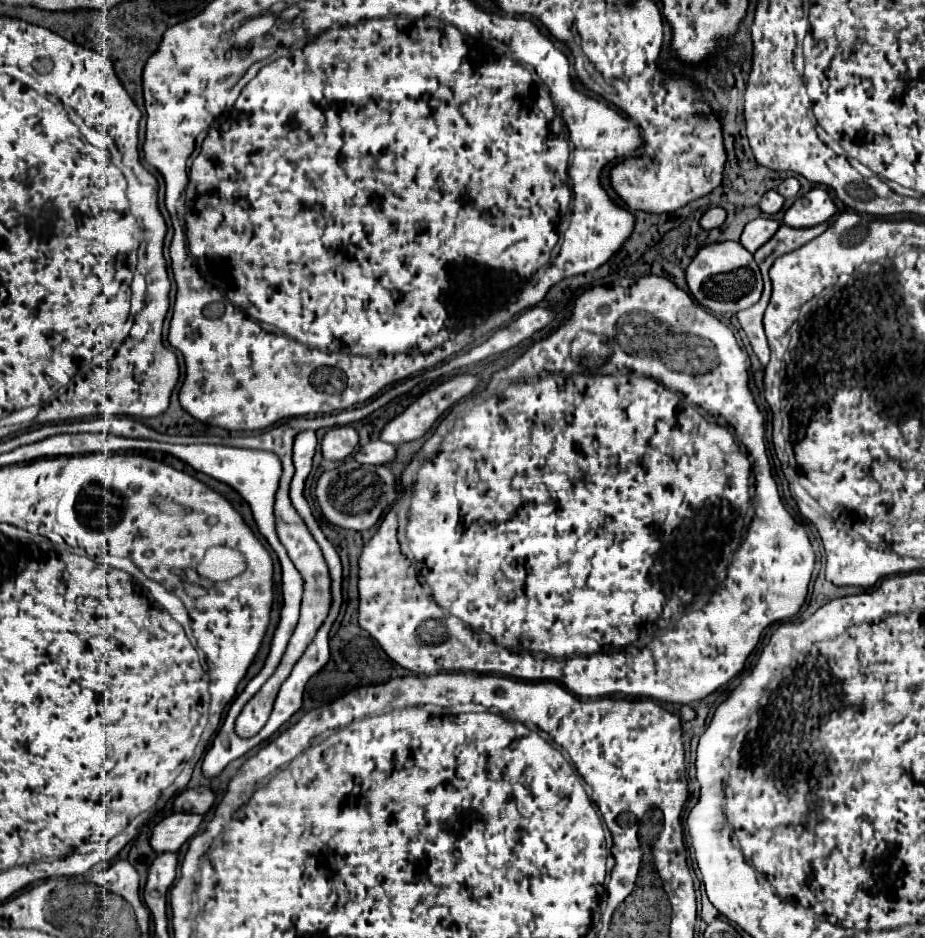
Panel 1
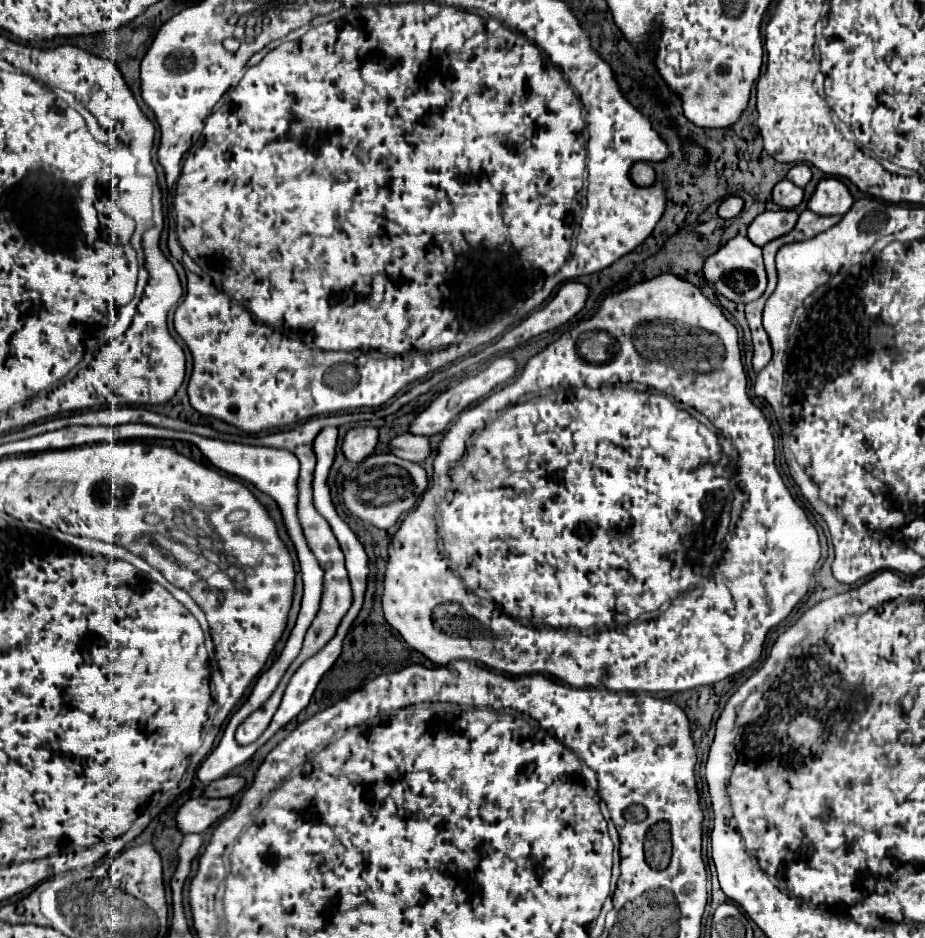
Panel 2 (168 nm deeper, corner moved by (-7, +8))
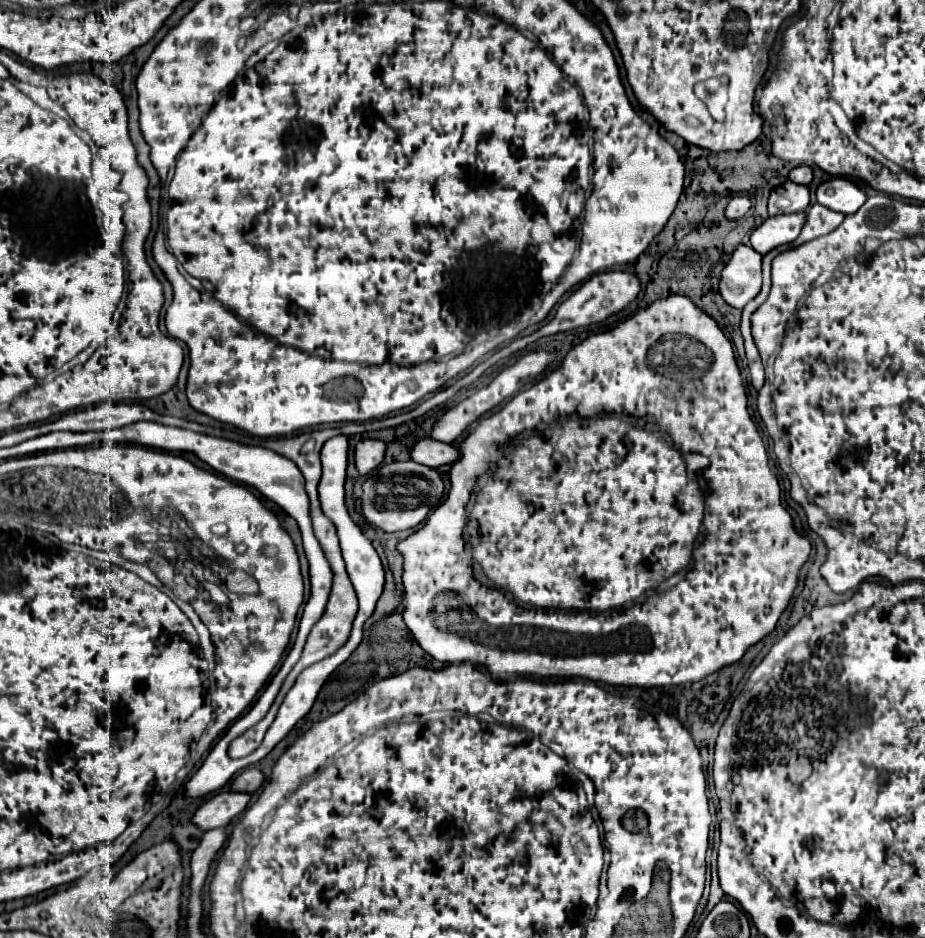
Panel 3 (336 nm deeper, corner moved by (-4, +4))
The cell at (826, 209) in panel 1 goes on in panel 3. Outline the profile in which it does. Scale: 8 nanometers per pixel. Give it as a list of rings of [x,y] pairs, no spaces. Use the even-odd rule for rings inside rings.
[[[831,178],[819,184],[817,188],[817,202],[825,208],[831,208],[833,212],[855,214],[865,200],[867,200],[865,192],[861,192],[847,178]]]

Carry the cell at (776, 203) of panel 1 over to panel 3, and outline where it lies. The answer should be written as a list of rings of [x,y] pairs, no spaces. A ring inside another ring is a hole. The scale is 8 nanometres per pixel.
[[[791,180],[777,186],[769,196],[769,214],[799,212],[809,206],[809,188]]]

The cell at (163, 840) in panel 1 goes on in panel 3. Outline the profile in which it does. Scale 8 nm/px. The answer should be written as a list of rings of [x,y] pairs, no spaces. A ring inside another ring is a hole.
[[[219,792],[197,808],[191,822],[201,830],[225,828],[235,816],[245,810],[249,800],[251,796],[243,792]]]

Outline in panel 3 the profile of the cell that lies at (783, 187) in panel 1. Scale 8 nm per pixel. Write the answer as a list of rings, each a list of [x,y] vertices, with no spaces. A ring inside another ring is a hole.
[[[797,166],[789,172],[789,180],[795,182],[795,184],[805,184],[807,186],[813,180],[813,172],[811,172],[809,166]]]

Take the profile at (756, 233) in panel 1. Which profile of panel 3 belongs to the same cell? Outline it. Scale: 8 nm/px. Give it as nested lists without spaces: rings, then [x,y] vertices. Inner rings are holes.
[[[795,212],[795,214],[779,214],[779,216],[769,216],[761,226],[757,226],[751,234],[751,246],[759,254],[767,254],[769,250],[793,242],[805,222],[805,212]]]

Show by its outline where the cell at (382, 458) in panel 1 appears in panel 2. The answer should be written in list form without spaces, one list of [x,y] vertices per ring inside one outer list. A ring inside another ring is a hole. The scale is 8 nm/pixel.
[[[400,434],[390,442],[390,452],[396,454],[398,458],[410,460],[410,462],[424,462],[432,448],[430,448],[430,438],[428,436],[416,436],[416,434]]]

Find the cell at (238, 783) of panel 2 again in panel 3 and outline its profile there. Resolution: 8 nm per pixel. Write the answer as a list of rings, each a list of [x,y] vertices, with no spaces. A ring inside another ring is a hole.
[[[247,768],[243,770],[231,784],[229,784],[229,790],[231,792],[247,792],[247,794],[253,794],[263,782],[263,774],[261,770],[257,768]]]

